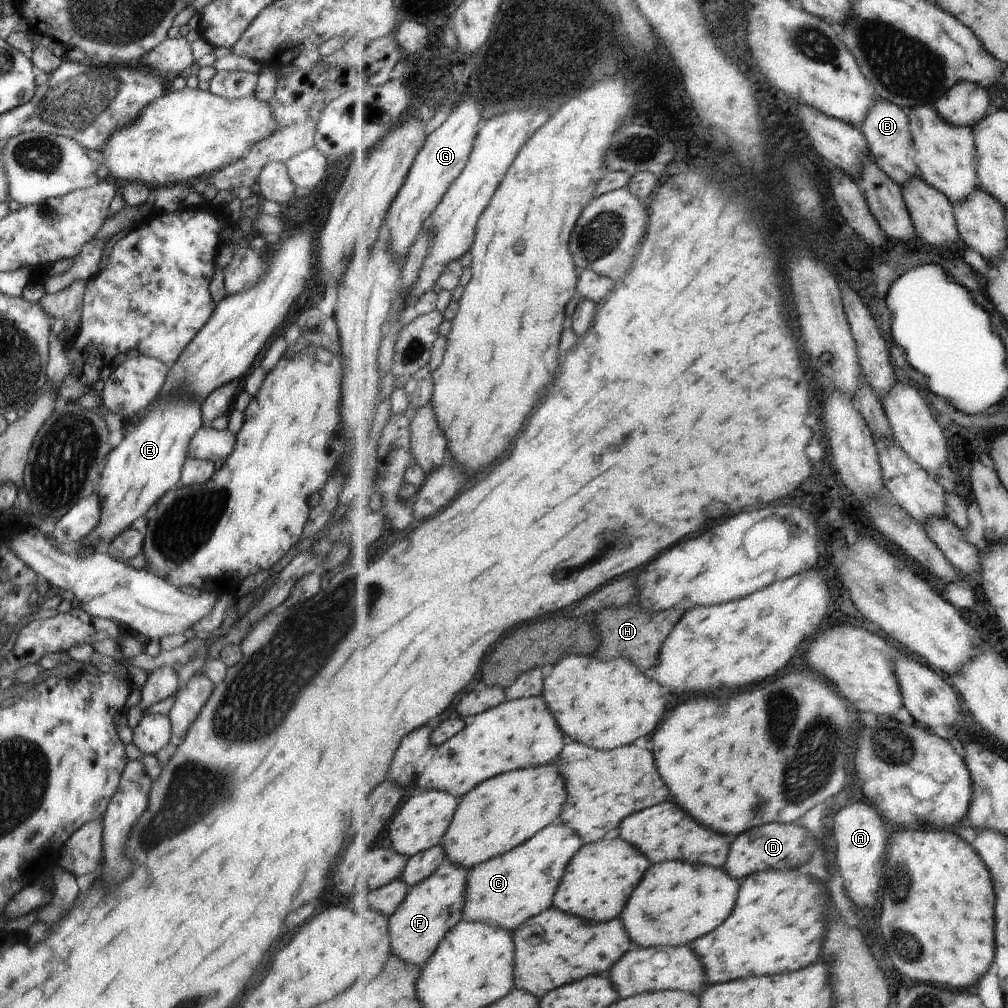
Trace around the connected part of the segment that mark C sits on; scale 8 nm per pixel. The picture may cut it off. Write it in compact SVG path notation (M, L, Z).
M559 821L516 850L473 868L468 875L463 920L476 923L488 921L515 931L530 918L546 912L554 906L554 896L559 892L564 875L584 845L586 841L572 825Z

